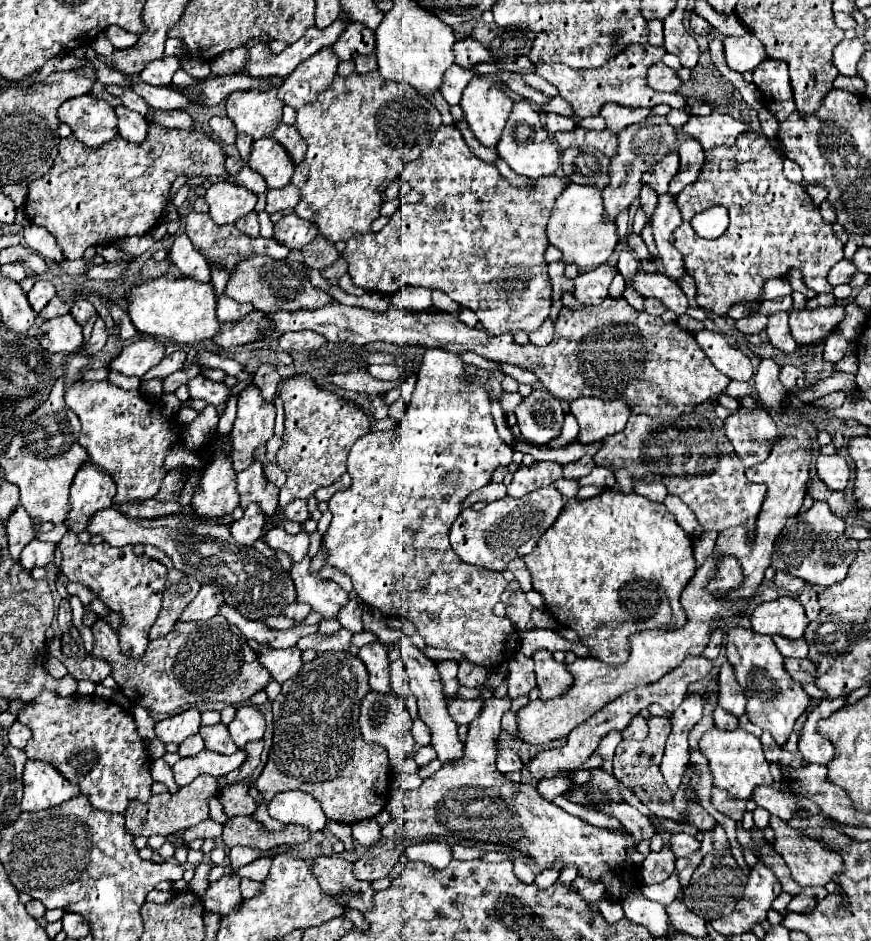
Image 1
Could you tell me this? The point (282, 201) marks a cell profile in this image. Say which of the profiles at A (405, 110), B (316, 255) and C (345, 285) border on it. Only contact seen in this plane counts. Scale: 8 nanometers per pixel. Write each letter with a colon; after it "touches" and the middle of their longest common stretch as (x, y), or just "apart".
A: touches (298, 193)
B: apart
C: apart

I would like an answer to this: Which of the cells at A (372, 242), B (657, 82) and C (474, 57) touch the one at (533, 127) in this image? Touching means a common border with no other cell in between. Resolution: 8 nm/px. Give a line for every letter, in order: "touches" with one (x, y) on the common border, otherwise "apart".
A: touches (544, 176)
B: apart
C: apart

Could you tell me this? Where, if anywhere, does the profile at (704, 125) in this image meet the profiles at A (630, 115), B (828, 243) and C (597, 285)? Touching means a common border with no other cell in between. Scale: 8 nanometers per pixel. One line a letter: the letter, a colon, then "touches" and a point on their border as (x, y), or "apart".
A: apart
B: touches (728, 145)
C: apart

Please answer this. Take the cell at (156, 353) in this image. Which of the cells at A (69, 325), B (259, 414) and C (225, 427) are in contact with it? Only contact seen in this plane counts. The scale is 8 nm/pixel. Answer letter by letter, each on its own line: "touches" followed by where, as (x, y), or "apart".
A: apart
B: apart
C: apart

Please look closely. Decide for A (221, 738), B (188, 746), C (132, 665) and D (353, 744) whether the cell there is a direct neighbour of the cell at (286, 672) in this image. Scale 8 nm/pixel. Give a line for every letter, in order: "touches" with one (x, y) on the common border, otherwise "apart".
A: apart
B: apart
C: touches (264, 666)
D: touches (294, 675)

